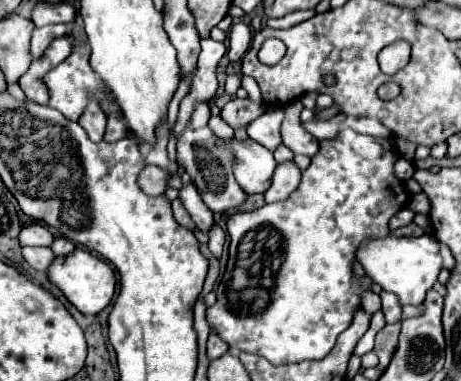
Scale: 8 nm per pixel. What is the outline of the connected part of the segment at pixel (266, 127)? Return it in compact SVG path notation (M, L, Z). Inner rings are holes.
M282 109L274 111L274 113L260 115L256 121L252 121L248 125L248 137L256 139L260 145L274 151L282 143L282 139L280 139L280 123L282 123L282 119L284 119Z

